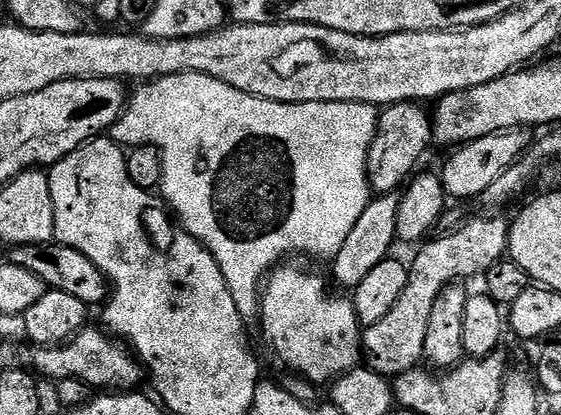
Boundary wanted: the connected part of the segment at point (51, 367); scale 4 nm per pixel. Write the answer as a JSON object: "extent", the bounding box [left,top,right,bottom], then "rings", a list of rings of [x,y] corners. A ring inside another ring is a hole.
{"extent":[33,326,144,390],"rings":[[[87,326],[69,344],[56,348],[35,347],[33,349],[33,371],[43,377],[45,377],[44,375],[51,376],[51,381],[54,382],[75,376],[89,384],[94,390],[137,389],[142,376],[144,380],[143,365],[139,363],[133,351],[125,343],[115,342],[101,327],[99,328]],[[113,342],[118,344],[113,344]]]}

